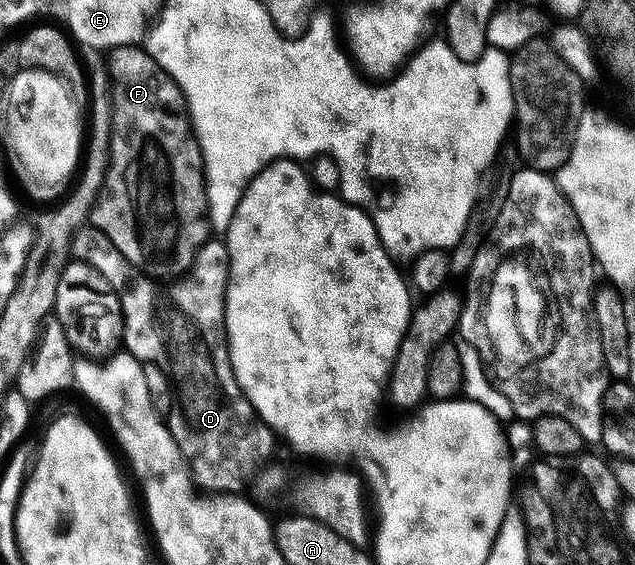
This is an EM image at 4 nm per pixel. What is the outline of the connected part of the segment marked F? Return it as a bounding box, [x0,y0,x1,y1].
[89,45,212,277]

